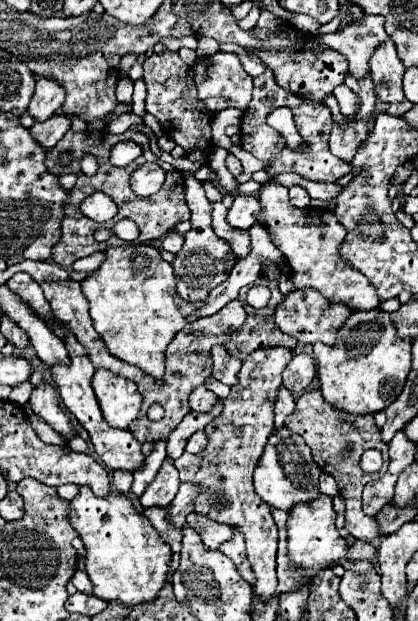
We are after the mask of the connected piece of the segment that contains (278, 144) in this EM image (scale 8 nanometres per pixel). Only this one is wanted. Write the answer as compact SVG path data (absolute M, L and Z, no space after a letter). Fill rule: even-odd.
M264 71L262 75L258 75L254 79L254 93L252 93L252 101L250 101L248 109L242 115L240 137L242 137L244 151L252 153L260 161L270 161L270 167L266 169L270 175L292 171L292 173L302 175L304 179L310 179L310 181L336 181L336 179L342 179L344 175L348 175L352 171L352 167L348 163L342 163L342 159L334 157L328 149L330 131L332 131L332 115L324 103L306 103L304 99L298 99L298 95L290 95L288 91L282 91L278 87L278 83L274 83L272 71ZM278 107L292 109L296 129L298 129L302 141L308 145L306 153L290 151L286 147L284 137L266 123L268 113Z

